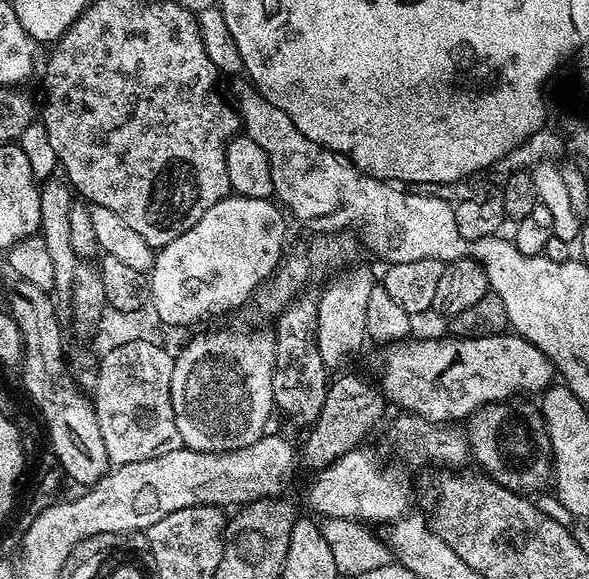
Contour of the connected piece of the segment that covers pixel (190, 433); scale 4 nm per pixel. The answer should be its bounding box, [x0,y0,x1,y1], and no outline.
[170,331,276,452]

